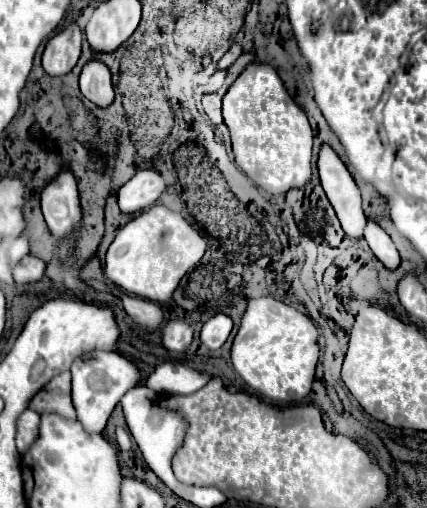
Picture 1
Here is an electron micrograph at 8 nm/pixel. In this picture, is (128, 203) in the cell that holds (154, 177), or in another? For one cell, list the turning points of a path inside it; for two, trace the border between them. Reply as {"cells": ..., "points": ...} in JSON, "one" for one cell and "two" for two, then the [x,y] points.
{"cells":"one","points":[[138,185]]}

